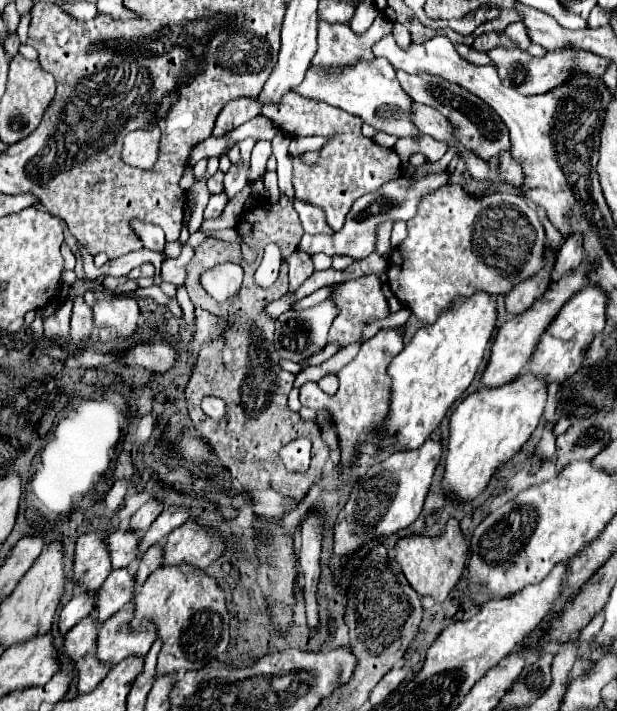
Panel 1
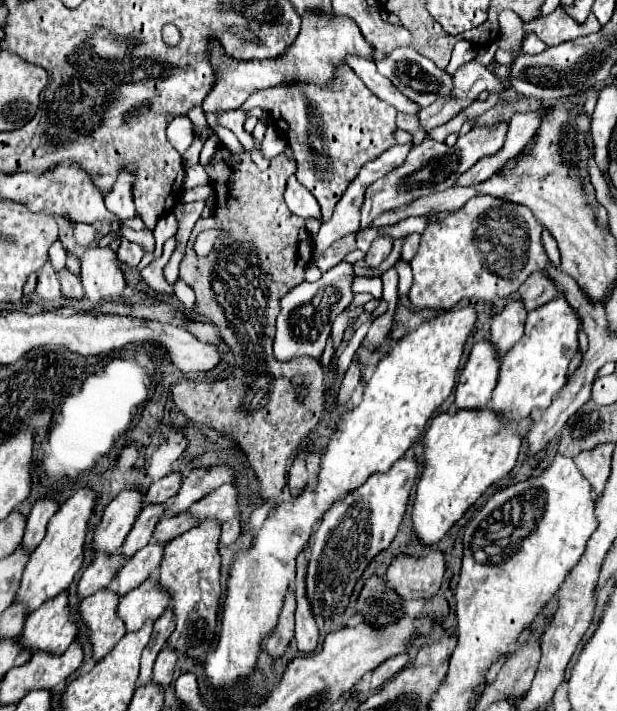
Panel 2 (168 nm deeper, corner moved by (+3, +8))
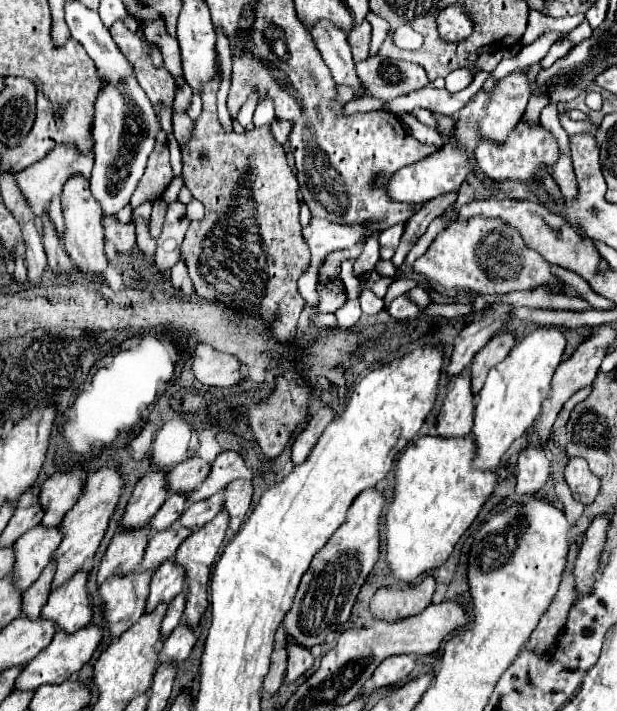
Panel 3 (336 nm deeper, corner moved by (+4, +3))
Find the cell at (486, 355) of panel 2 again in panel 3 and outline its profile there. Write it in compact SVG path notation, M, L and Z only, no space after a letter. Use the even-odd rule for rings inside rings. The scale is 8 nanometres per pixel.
M464 371L458 379L452 381L452 387L444 399L442 411L436 421L438 437L466 437L470 435L474 419L474 395L470 395L470 375Z

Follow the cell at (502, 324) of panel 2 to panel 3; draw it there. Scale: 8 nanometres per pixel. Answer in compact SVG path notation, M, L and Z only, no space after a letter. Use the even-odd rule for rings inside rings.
M506 333L506 335L496 335L492 337L486 347L482 347L482 351L478 351L478 355L474 357L474 361L470 363L470 379L472 379L472 393L478 395L478 391L482 389L482 383L488 375L488 371L500 363L510 349L514 347L514 335Z

